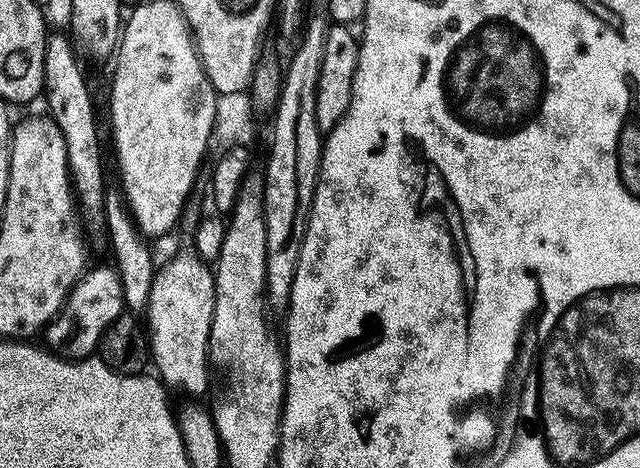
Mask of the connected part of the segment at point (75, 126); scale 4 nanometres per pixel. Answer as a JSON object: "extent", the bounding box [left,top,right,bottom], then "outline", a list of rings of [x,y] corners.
{"extent":[44,31,104,221],"outline":[[[53,31],[46,42],[44,55],[44,92],[48,96],[51,119],[62,130],[68,155],[68,174],[72,178],[72,191],[79,211],[85,217],[99,221],[104,215],[104,156],[100,153],[100,132],[96,129],[96,108],[92,105],[92,92],[88,80],[80,69],[81,57],[71,37]]]}

